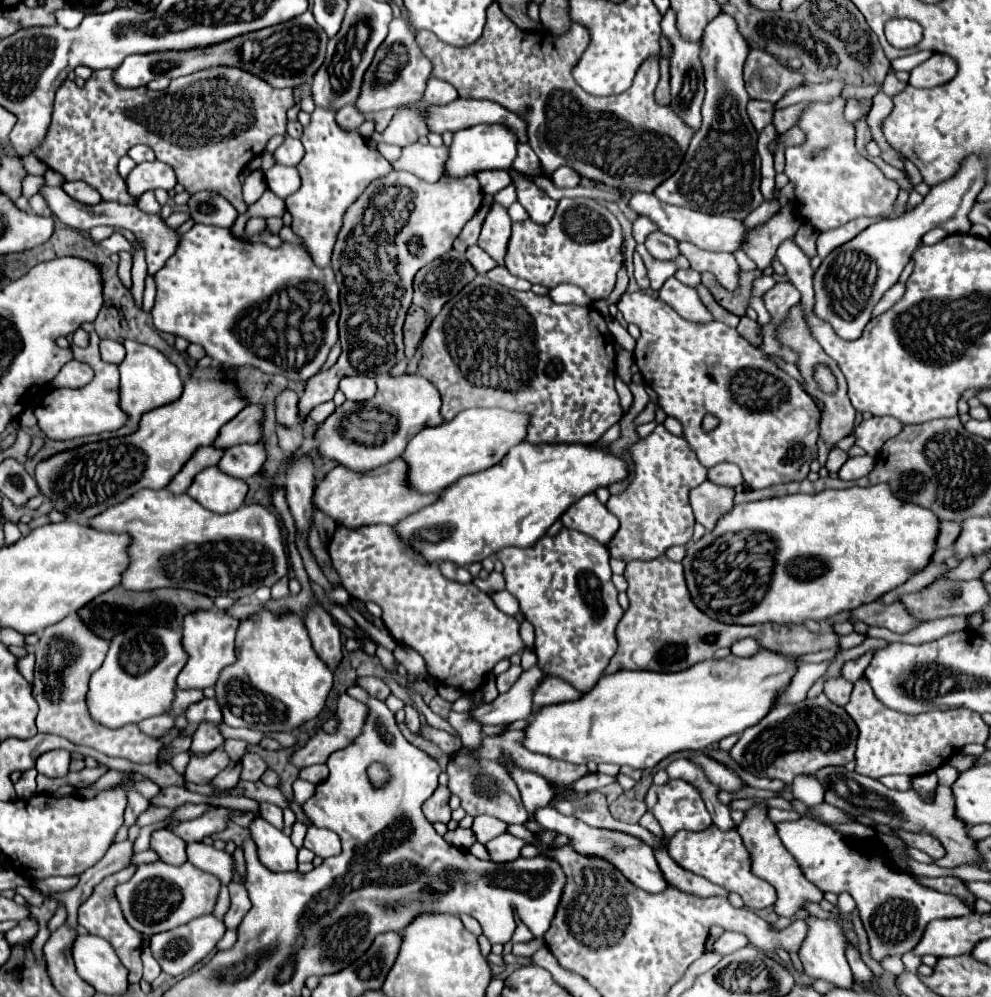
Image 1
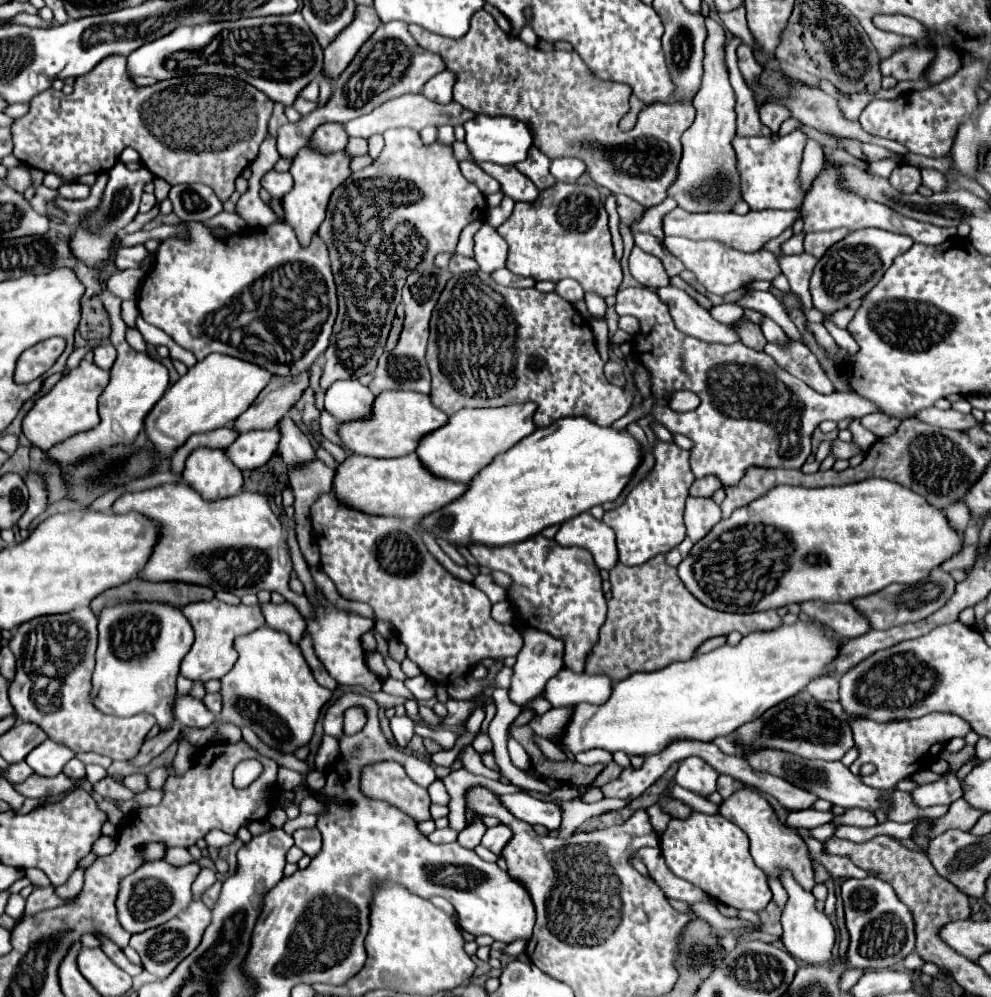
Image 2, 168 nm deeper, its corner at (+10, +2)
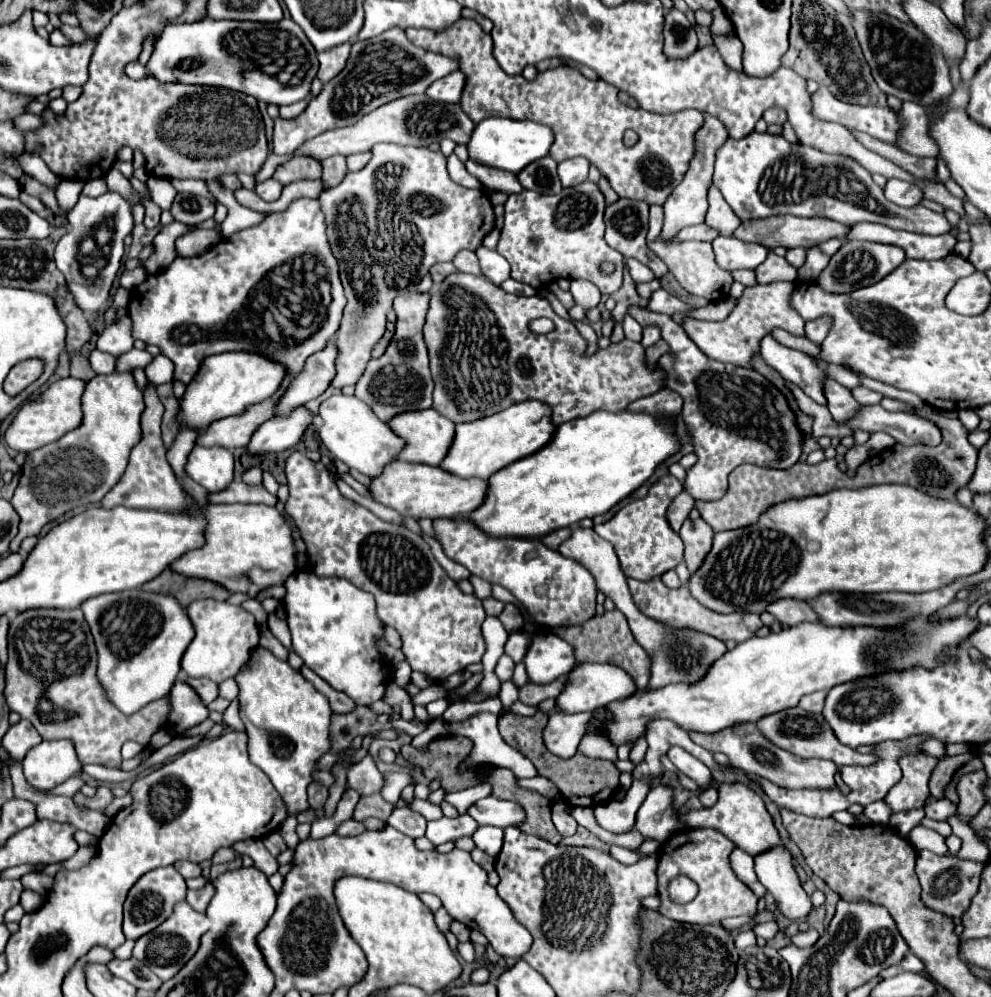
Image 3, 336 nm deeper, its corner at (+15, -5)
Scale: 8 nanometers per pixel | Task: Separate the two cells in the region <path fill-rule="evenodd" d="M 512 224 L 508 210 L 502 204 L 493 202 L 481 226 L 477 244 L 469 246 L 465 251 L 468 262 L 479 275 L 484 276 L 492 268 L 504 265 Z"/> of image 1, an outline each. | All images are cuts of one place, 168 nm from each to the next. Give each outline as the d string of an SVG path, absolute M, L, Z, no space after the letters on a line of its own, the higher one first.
M493 202L481 226L477 244L481 250L492 256L498 265L504 265L512 224L513 220L510 219L508 210L502 204Z
M478 244L469 246L465 251L466 258L472 266L476 269L479 275L486 275L488 271L492 268L498 266L498 262L490 256L490 254L485 253L485 250L481 250Z

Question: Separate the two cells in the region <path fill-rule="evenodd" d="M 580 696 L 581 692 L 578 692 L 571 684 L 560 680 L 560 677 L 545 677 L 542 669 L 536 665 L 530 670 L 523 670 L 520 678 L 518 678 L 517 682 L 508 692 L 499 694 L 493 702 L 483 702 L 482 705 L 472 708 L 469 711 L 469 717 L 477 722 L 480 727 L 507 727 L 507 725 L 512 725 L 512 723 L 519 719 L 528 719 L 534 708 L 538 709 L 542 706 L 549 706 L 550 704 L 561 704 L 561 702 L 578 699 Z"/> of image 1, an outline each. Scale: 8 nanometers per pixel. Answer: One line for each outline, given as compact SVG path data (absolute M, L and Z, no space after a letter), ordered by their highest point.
M538 665L530 670L523 670L517 682L503 694L499 694L493 702L483 702L472 708L469 717L480 727L512 725L519 719L528 719L534 709L532 694L538 682L545 677Z
M544 677L533 690L532 701L535 709L550 704L561 704L578 699L581 692L573 688L568 682L560 680L560 677Z

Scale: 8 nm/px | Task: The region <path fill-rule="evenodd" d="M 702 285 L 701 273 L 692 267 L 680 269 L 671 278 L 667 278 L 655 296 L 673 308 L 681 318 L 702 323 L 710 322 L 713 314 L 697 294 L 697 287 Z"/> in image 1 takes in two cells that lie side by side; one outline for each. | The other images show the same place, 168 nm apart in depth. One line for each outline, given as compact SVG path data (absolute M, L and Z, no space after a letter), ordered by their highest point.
M692 267L685 268L685 270L680 269L673 276L683 282L685 286L690 286L694 289L702 285L701 273L693 270Z
M674 276L667 278L661 288L655 292L655 296L688 321L706 323L713 319L713 314L708 312L698 297L697 289L685 286Z

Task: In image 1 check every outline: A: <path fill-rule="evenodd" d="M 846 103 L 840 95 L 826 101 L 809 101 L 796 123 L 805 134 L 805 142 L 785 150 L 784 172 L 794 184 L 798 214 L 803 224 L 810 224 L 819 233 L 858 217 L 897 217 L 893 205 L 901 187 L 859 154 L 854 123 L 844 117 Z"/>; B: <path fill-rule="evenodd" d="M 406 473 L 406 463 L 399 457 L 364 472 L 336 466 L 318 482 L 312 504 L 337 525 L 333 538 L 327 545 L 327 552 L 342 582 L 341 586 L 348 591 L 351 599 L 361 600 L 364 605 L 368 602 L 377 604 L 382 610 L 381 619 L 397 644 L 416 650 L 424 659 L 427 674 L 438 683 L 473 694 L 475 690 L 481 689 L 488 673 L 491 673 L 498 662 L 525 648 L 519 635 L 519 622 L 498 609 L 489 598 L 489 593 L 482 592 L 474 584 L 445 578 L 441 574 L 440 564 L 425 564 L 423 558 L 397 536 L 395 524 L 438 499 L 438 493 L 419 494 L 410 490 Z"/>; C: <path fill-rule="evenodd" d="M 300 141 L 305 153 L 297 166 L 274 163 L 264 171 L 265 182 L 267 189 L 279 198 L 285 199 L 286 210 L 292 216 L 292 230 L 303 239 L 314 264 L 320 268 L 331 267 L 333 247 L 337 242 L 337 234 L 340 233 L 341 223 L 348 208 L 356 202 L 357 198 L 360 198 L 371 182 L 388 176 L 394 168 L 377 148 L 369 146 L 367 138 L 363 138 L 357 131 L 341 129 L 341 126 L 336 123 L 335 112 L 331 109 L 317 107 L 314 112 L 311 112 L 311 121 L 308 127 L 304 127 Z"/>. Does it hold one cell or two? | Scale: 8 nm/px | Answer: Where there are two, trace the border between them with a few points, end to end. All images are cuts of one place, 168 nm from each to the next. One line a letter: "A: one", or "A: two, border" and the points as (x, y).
A: one
B: two, border (337, 525), (342, 525), (349, 529), (377, 523), (386, 523), (394, 526)
C: two, border (295, 167), (300, 178), (300, 185), (295, 191), (284, 198)

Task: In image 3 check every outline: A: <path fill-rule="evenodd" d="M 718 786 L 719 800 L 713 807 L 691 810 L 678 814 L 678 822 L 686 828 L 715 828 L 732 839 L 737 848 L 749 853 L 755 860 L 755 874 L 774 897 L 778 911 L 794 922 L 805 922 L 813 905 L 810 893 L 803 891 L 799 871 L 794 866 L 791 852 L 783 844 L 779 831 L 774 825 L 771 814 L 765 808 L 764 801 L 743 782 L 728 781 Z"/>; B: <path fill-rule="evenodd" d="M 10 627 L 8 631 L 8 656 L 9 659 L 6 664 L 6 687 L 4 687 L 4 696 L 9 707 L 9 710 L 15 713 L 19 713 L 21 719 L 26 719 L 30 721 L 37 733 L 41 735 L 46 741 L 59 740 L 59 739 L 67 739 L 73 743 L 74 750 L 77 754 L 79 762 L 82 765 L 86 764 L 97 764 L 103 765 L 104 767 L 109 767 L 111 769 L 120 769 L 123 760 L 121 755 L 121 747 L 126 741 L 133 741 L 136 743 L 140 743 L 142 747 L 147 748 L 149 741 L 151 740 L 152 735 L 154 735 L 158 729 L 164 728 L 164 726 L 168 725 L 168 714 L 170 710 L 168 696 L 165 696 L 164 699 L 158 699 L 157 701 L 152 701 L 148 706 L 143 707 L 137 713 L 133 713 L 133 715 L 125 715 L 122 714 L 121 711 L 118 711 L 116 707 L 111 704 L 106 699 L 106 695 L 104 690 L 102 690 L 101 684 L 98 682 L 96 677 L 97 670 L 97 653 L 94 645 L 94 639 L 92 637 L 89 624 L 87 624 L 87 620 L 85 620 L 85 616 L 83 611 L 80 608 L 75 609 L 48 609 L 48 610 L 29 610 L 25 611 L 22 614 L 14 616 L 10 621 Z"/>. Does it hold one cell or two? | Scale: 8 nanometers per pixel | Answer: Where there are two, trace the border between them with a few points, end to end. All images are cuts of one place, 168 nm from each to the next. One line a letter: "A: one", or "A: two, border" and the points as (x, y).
A: two, border (785, 848), (774, 847), (753, 857)
B: one

